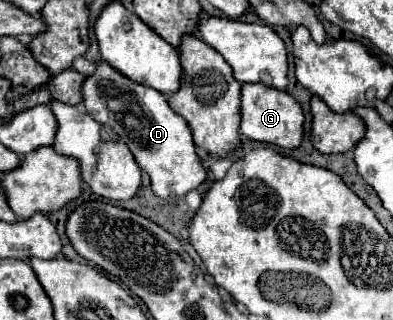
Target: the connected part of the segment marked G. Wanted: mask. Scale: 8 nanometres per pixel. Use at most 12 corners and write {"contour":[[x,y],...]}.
{"contour":[[242,84],[240,132],[296,148],[304,114],[284,90]]}

